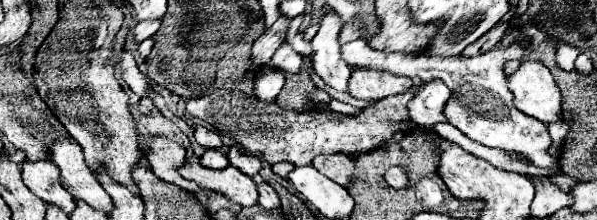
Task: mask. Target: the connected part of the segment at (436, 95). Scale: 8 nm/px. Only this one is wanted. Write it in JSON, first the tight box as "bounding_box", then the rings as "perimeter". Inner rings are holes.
{"bounding_box":[408,81,450,127],"perimeter":[[[426,81],[408,103],[410,119],[420,127],[432,127],[438,121],[446,121],[442,115],[444,103],[450,99],[450,89],[444,81]]]}

